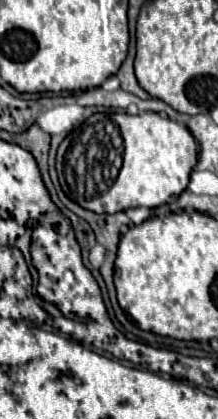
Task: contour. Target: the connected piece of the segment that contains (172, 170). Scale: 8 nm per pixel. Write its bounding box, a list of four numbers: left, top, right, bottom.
[56,113,198,213]

